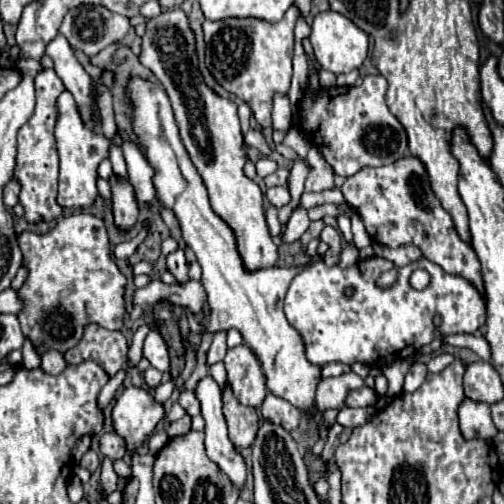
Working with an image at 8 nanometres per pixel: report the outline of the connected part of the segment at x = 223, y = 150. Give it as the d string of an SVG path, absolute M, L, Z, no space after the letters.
M182 8L166 10L160 16L152 18L146 24L146 34L142 36L142 56L140 62L154 72L154 76L162 82L164 90L168 92L168 98L172 102L172 110L176 116L176 124L180 128L180 138L190 154L192 164L196 166L198 174L204 180L204 186L210 196L212 210L230 226L236 238L236 250L242 258L242 266L248 272L256 272L262 268L272 268L278 266L278 246L272 242L272 236L266 226L266 212L262 206L262 192L256 182L244 176L244 164L246 164L246 148L242 140L242 130L240 130L240 120L236 114L236 104L232 104L226 98L220 98L214 94L204 82L196 66L196 50L194 50L194 32L188 26L188 16L184 14Z

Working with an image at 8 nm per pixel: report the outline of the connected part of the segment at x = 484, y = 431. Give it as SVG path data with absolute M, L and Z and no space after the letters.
M464 398L458 406L458 418L464 438L492 440L496 434L496 426L490 418L490 406L486 402L474 402L470 398Z

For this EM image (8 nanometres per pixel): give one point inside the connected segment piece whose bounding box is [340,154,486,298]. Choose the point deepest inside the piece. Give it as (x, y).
(396, 203)

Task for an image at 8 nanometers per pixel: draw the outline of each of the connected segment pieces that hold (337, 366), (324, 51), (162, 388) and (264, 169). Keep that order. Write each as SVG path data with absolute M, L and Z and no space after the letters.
M329 363L322 368L323 377L336 377L351 370L349 365L343 363Z
M322 12L314 18L312 22L312 34L310 34L310 44L314 48L314 56L320 62L322 70L330 70L336 76L342 72L350 72L354 68L360 68L366 54L368 54L368 34L354 26L346 16L338 12Z
M171 379L166 383L160 384L154 391L154 398L157 403L163 404L167 401L175 389L175 381Z
M260 158L260 160L256 160L256 172L258 172L258 176L260 176L260 178L264 178L264 176L272 174L276 168L278 168L278 166L276 166L276 162L274 162L274 160L270 160L270 158Z

